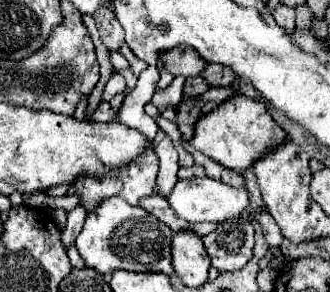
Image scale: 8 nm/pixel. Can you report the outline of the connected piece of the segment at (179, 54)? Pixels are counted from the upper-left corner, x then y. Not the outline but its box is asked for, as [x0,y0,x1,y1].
[160,46,206,76]

